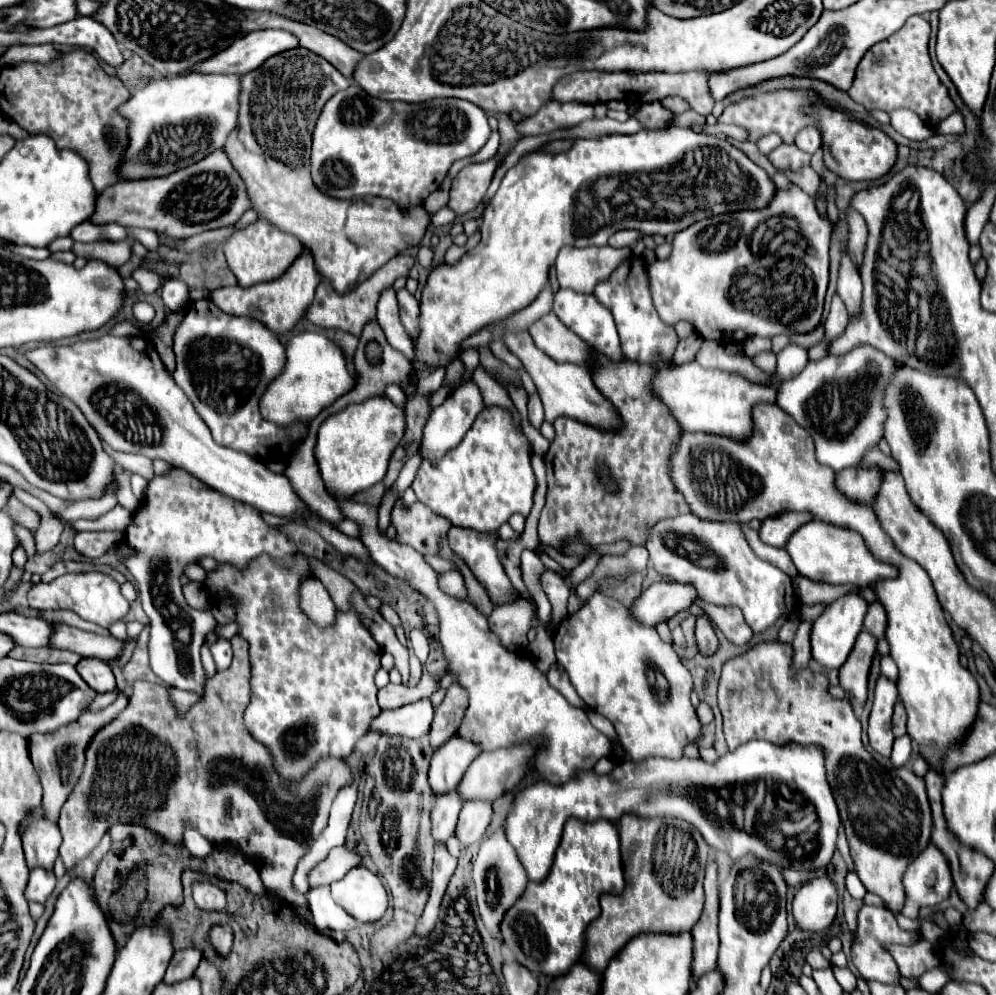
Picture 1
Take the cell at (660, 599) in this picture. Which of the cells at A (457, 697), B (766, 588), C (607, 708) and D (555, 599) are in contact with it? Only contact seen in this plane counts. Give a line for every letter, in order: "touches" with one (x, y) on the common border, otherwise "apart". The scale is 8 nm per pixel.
A: apart
B: touches (682, 582)
C: touches (638, 620)
D: apart

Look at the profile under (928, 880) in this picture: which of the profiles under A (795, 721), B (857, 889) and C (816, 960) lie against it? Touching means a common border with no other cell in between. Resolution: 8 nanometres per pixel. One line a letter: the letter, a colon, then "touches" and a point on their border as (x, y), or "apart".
A: touches (903, 875)
B: apart
C: apart

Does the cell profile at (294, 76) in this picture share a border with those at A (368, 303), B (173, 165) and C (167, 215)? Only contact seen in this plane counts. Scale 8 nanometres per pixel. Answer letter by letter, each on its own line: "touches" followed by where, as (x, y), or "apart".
A: touches (362, 280)
B: touches (238, 112)
C: touches (240, 176)

